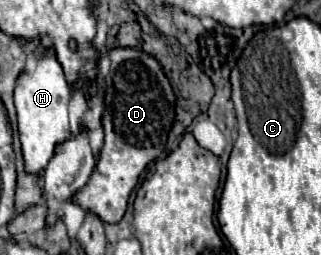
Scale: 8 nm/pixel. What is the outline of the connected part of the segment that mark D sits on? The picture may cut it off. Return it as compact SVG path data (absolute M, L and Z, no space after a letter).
M112 49L110 71L104 77L104 145L88 183L70 199L104 223L118 223L128 207L128 197L140 173L154 161L164 145L174 121L174 93L160 63L134 49Z

